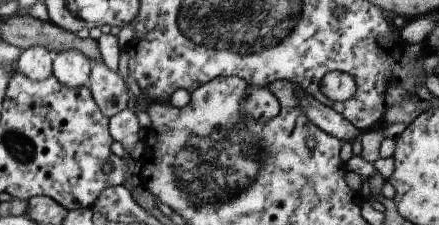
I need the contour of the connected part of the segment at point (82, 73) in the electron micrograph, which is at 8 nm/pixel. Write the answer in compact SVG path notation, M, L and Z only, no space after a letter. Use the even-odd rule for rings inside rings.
M77 50L58 52L52 62L53 75L69 88L86 86L91 74L92 60Z

